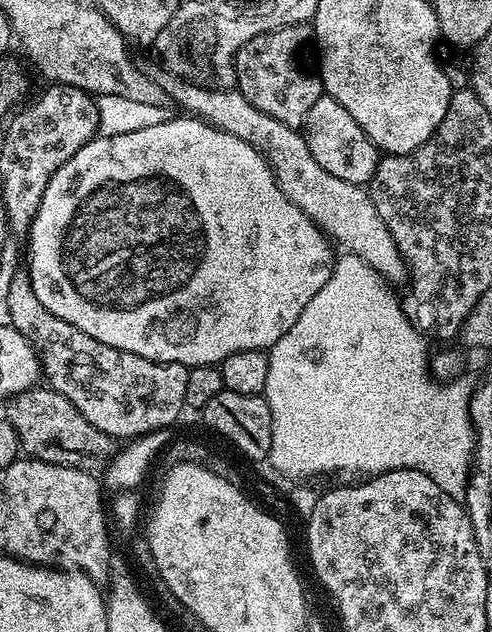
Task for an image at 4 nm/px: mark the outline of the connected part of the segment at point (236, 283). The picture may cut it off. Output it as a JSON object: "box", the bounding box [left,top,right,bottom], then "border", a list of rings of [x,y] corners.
{"box":[26,114,337,364],"border":[[[179,114],[179,117],[168,118],[161,126],[148,126],[145,130],[133,130],[133,134],[120,136],[96,135],[65,166],[61,166],[45,186],[45,194],[41,198],[41,206],[31,223],[27,240],[26,275],[31,277],[33,294],[37,294],[37,302],[49,310],[49,314],[57,314],[69,326],[77,326],[77,330],[85,330],[89,338],[97,338],[105,346],[113,346],[117,350],[125,350],[129,354],[141,354],[141,358],[155,360],[159,364],[222,364],[229,354],[237,354],[241,350],[269,350],[301,318],[301,310],[309,306],[309,298],[329,282],[329,274],[337,259],[336,249],[322,228],[280,190],[275,175],[267,165],[267,159],[249,142],[237,138],[233,134],[214,128],[206,120],[198,119],[190,114]]]}

